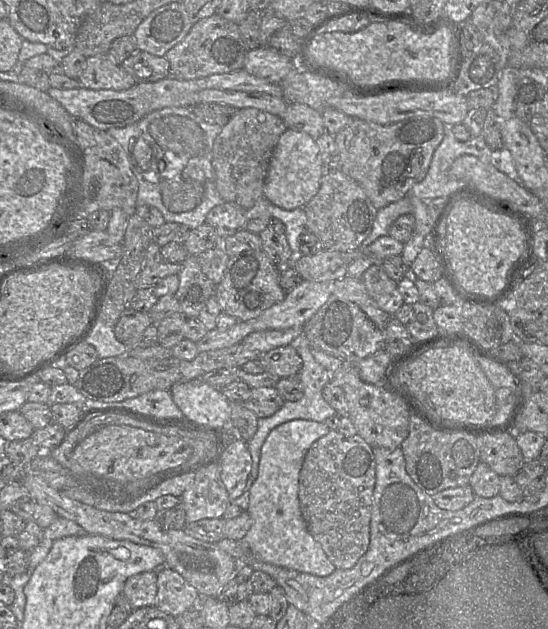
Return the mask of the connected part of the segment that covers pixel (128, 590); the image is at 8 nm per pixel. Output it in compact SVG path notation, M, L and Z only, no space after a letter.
M147 571L133 575L125 581L122 594L128 599L132 609L156 606L157 577L154 571Z

